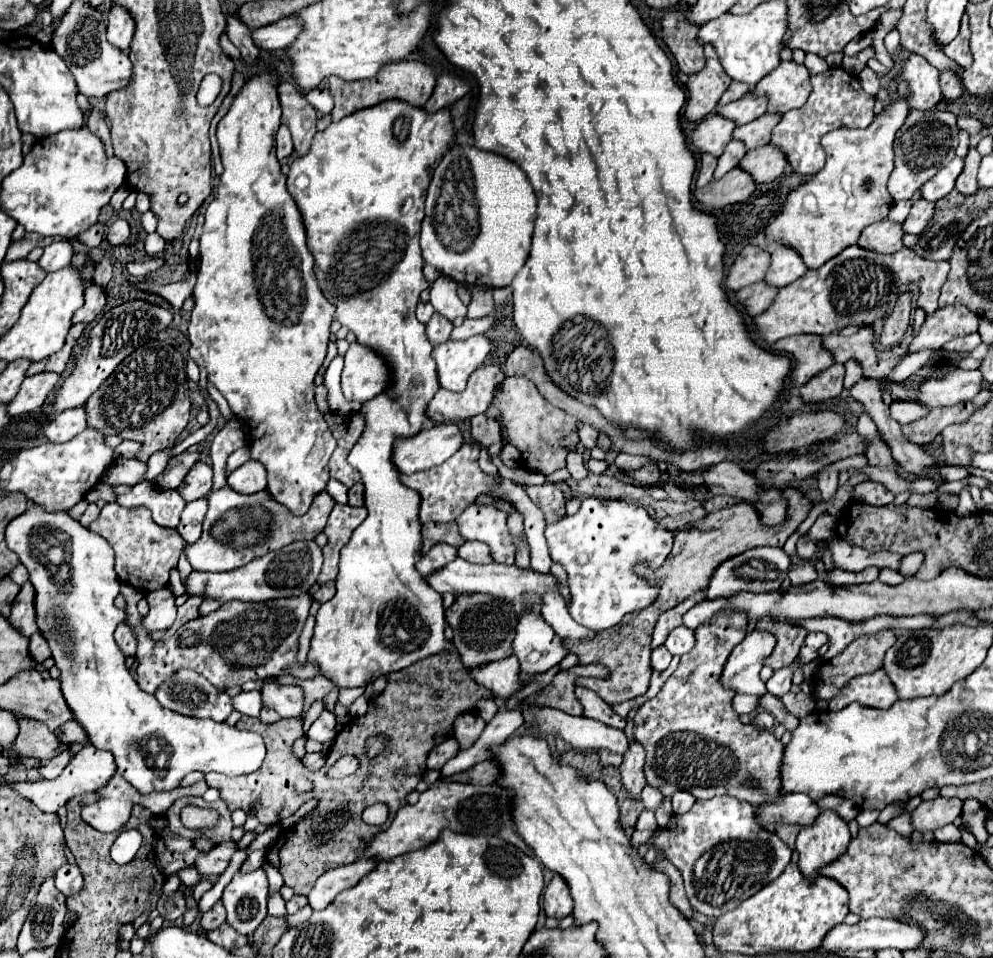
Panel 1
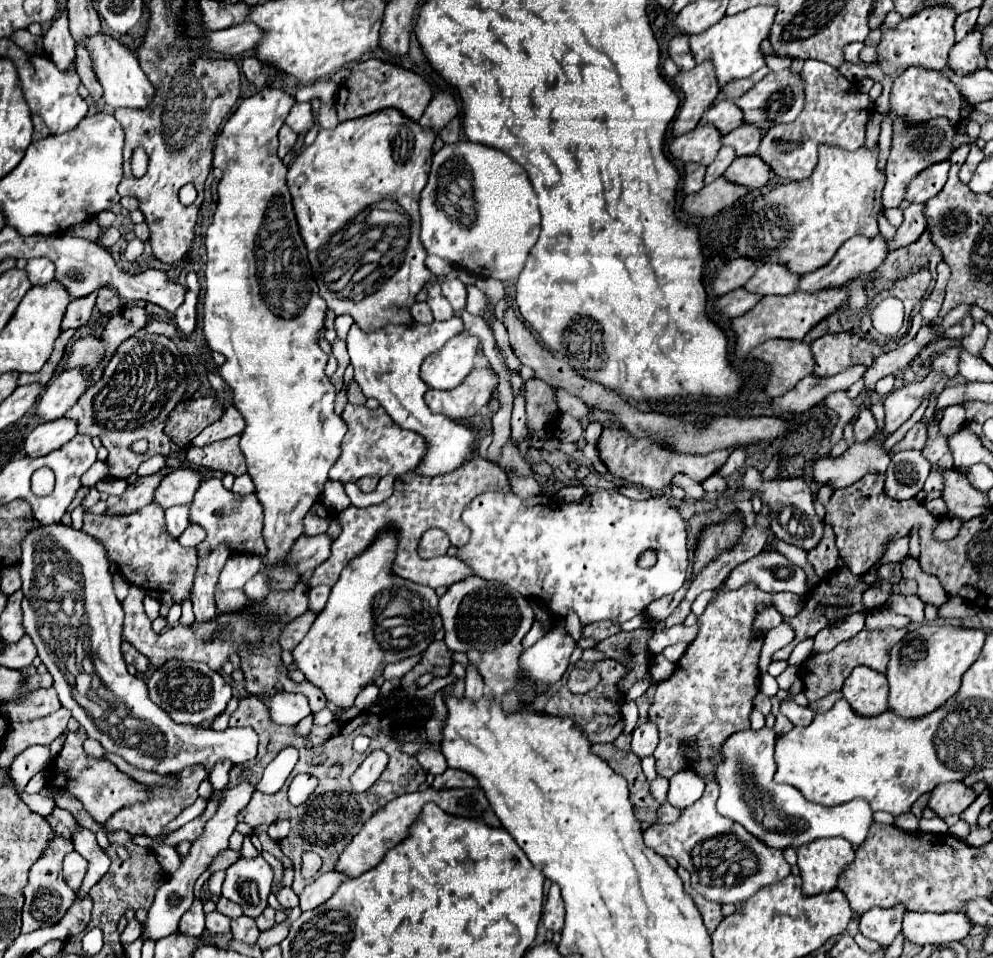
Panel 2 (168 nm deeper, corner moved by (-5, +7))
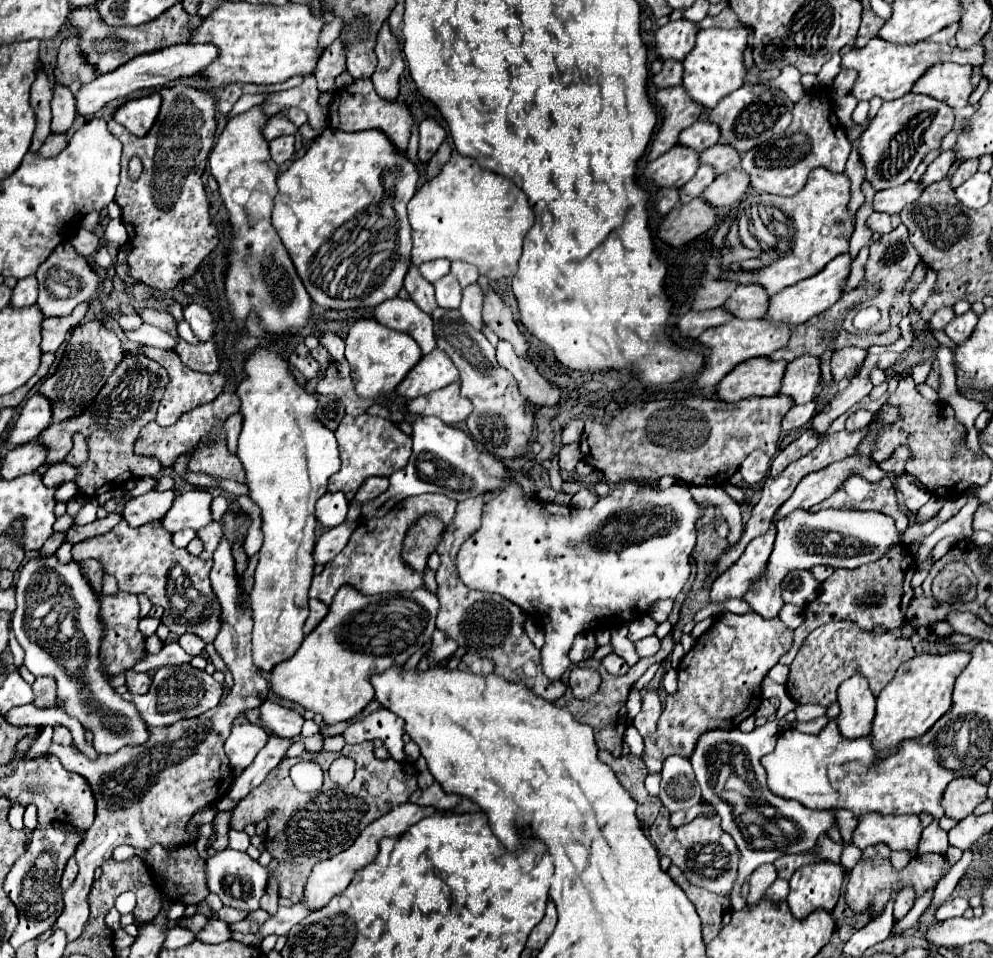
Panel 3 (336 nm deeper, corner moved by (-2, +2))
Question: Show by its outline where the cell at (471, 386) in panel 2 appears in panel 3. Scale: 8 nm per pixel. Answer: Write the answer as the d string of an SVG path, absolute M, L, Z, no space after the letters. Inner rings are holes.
M452 383L430 395L416 397L406 403L406 411L412 417L434 415L446 425L456 425L472 413L472 403L460 395L460 385Z

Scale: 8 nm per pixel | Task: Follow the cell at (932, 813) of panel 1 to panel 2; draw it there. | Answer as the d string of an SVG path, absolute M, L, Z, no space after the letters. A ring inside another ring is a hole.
M951 782L941 784L931 792L927 808L931 808L937 816L945 818L951 814L961 814L973 800L975 794L971 788L967 788L963 782Z

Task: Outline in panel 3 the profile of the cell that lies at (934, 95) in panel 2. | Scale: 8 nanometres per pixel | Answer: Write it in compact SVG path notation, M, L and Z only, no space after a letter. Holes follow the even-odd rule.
M908 93L896 101L882 103L878 115L862 133L858 143L858 155L866 169L864 181L868 181L874 191L882 191L910 181L926 153L940 147L940 141L952 131L952 125L954 111L932 97Z

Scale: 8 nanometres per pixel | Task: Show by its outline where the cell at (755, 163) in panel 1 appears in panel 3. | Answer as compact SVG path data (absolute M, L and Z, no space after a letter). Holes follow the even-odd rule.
M732 169L728 173L718 175L712 185L708 185L708 189L704 189L702 199L710 205L710 207L726 207L732 205L736 201L742 199L742 195L748 189L748 177L744 177L744 173L740 173L740 169Z

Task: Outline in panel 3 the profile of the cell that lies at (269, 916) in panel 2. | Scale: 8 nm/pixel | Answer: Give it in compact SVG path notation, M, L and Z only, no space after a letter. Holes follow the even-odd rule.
M258 909L258 911L254 911L252 915L248 915L244 921L232 923L230 929L232 929L232 931L240 931L240 933L256 933L256 929L258 929L268 917L270 917L270 915L268 915L266 911Z

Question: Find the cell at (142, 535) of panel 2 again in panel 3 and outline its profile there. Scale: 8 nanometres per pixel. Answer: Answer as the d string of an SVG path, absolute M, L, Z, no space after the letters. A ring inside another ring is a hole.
M122 519L110 533L74 545L72 557L74 561L100 561L104 573L116 577L120 591L144 593L152 605L164 607L162 623L176 637L184 633L194 633L204 643L212 643L216 639L222 625L222 607L208 579L212 559L204 561L200 557L190 555L186 549L174 547L172 535L160 525L160 521L152 521L148 525L142 525L140 529L132 529Z

